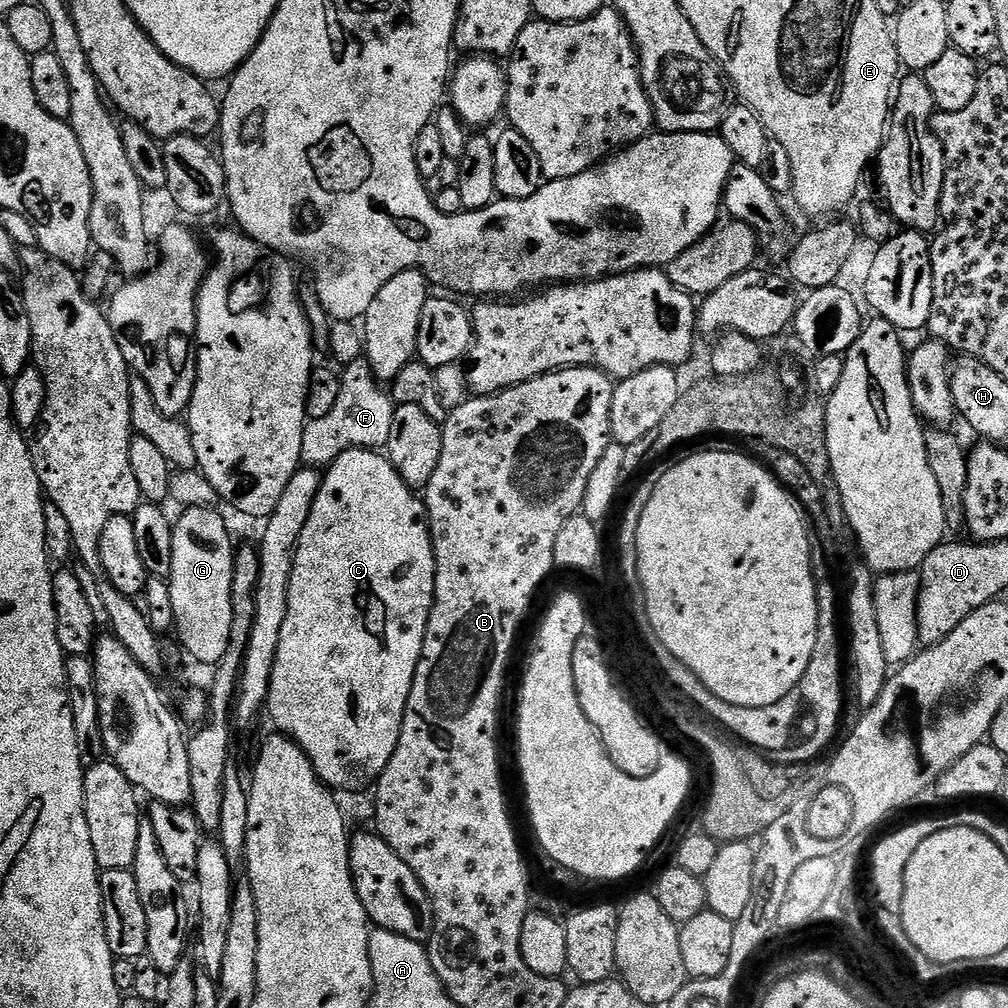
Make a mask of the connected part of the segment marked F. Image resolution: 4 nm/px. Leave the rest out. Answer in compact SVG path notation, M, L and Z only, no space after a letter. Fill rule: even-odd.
M361 358L347 365L340 376L341 389L338 392L337 402L333 409L324 417L313 419L306 428L306 447L302 457L303 463L308 466L330 466L342 454L352 448L370 448L384 450L392 443L392 430L396 426L396 409L391 395L386 391L385 385L377 380L367 359Z

